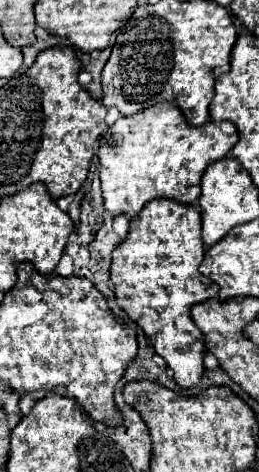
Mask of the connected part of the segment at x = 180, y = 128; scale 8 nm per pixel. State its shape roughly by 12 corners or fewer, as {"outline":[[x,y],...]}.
{"outline":[[169,102],[119,118],[97,152],[105,210],[195,204],[233,122]]}

